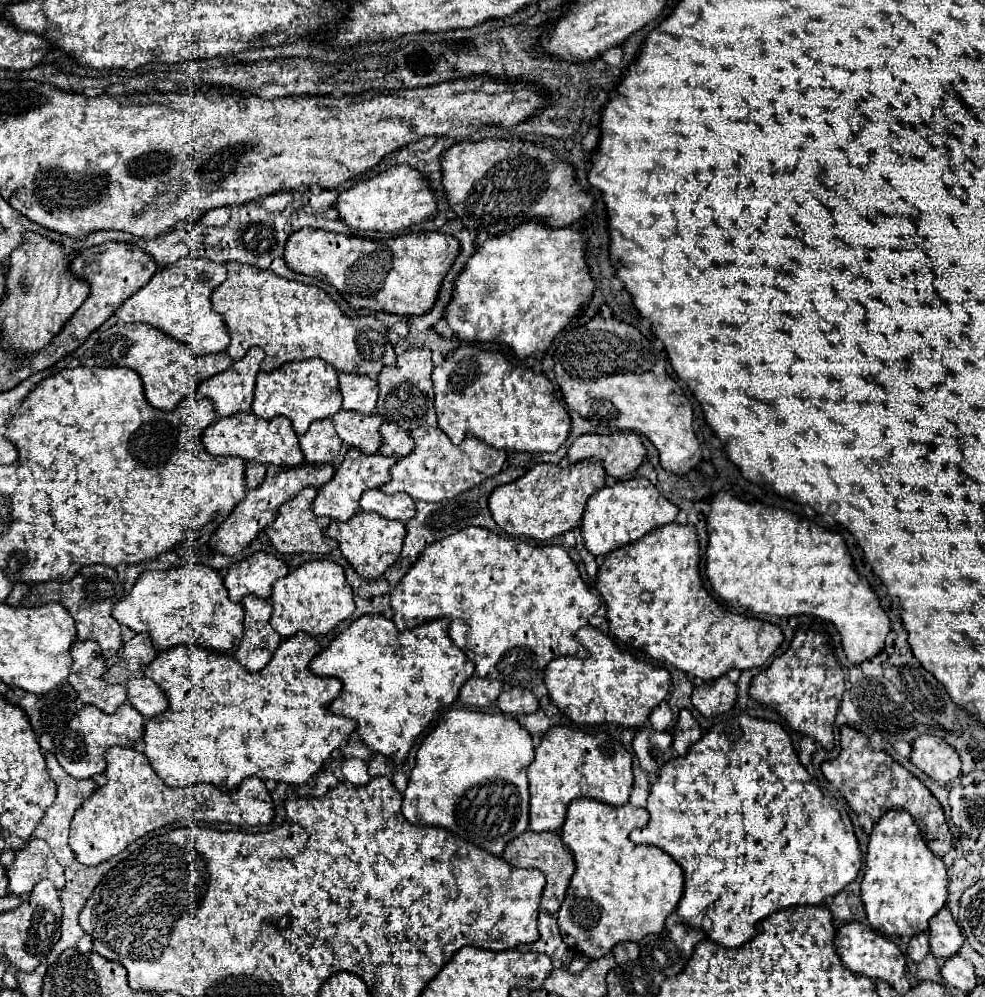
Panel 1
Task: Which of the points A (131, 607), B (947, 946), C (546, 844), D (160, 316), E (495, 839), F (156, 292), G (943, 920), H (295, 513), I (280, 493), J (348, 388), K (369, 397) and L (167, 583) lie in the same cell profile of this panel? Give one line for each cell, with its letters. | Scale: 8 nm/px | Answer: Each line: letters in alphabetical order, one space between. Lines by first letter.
A L
B G
C
D F
E
H
I
J K

